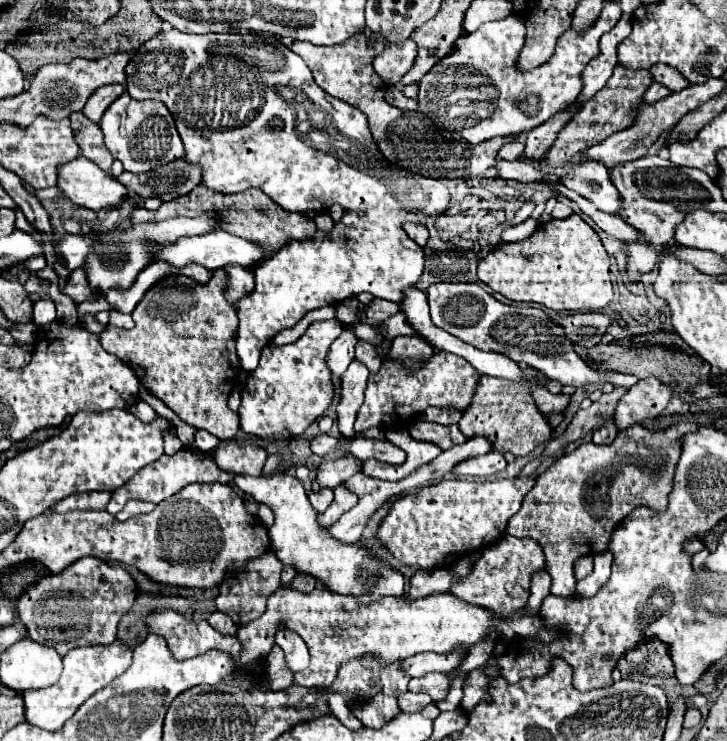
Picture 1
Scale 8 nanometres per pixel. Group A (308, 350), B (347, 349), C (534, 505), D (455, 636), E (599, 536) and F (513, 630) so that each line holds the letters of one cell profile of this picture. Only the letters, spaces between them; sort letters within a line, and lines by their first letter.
A
B
C E
D F

